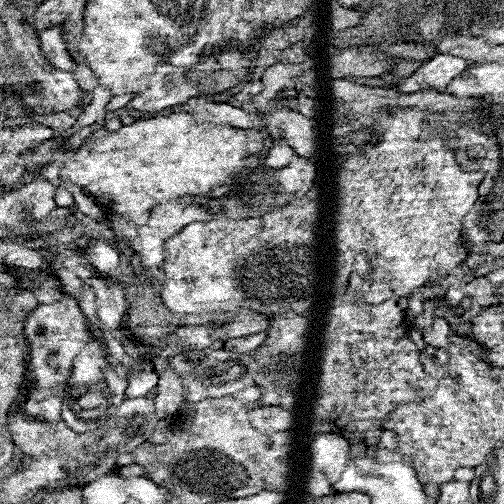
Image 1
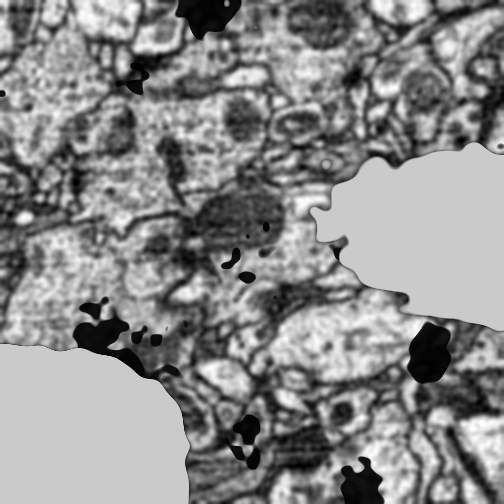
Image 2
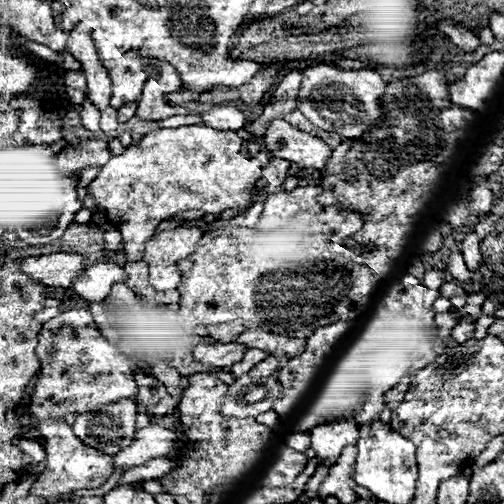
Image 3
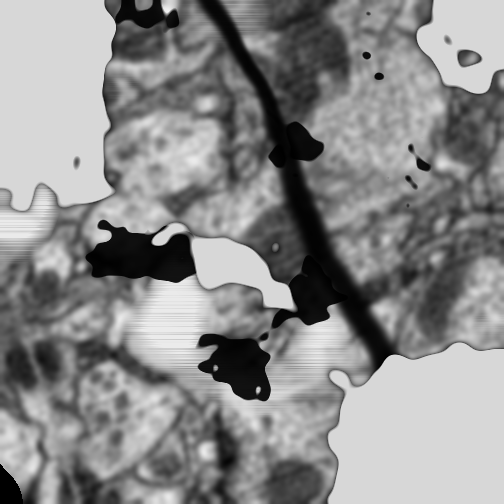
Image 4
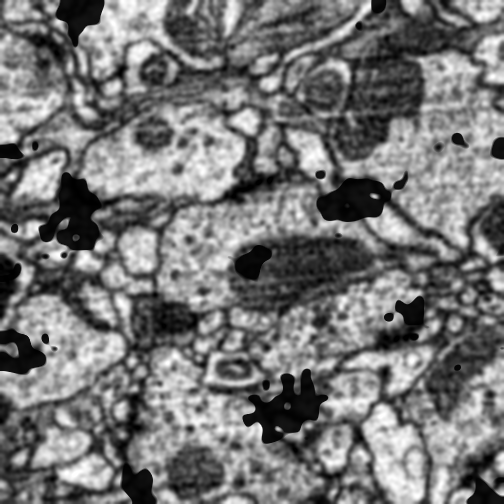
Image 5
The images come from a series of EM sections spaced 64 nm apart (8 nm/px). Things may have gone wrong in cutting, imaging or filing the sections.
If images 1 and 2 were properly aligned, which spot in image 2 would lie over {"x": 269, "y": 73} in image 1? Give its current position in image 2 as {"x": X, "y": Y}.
{"x": 263, "y": 444}

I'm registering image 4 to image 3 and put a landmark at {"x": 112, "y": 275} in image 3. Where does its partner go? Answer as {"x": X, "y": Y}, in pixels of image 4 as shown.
{"x": 124, "y": 315}

